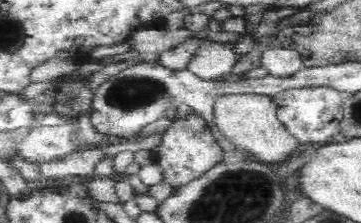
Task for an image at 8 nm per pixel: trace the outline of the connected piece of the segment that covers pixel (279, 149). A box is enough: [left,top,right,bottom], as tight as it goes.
[214,94,300,165]

